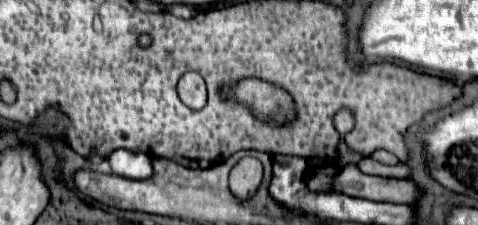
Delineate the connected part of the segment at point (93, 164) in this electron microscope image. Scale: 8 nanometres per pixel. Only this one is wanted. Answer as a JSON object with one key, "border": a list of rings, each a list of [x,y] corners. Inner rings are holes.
{"border":[[[92,152],[90,157],[86,156],[86,162],[88,162],[88,166],[92,168],[92,170],[98,170],[98,172],[110,172],[110,166],[108,166],[108,162],[104,160],[101,156],[97,153]]]}

